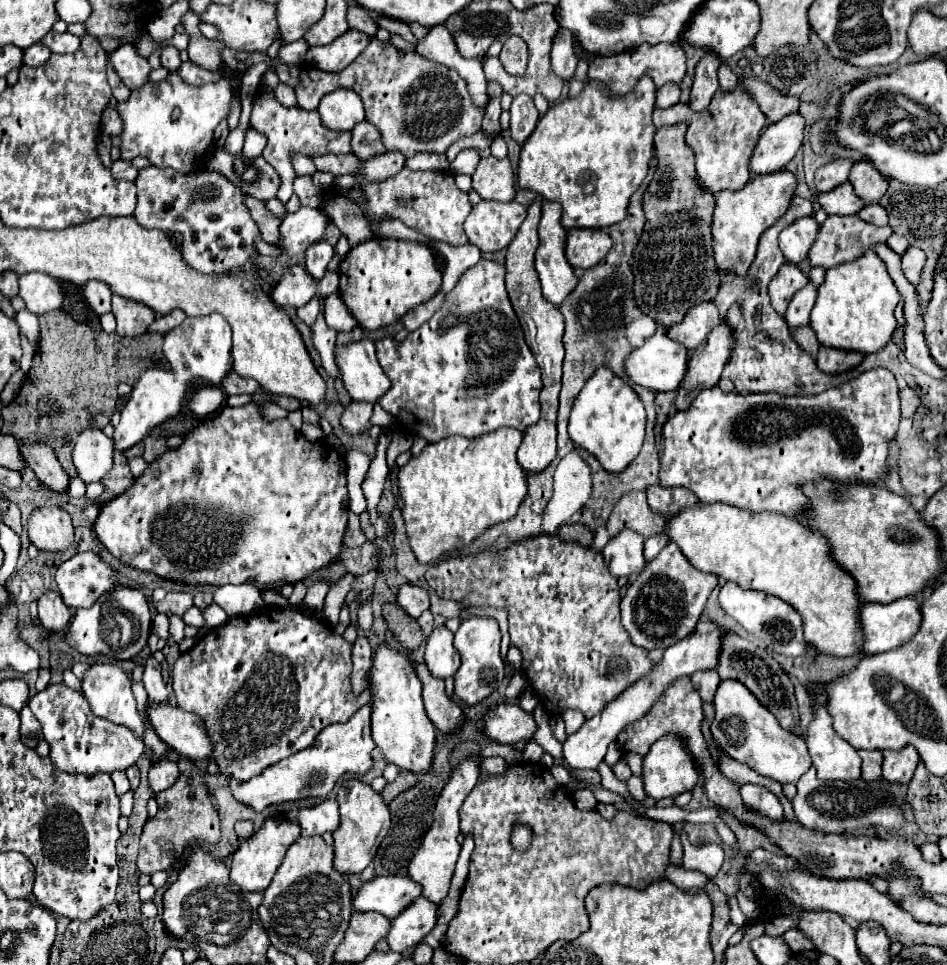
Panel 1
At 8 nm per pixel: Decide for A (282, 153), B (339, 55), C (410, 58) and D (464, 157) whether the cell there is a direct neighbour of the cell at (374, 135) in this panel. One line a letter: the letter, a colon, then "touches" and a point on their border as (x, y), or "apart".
A: touches (350, 141)
B: apart
C: touches (379, 131)
D: apart

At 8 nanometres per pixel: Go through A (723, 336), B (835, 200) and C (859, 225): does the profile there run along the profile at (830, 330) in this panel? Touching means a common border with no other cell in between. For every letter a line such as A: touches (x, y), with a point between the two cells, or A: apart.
A: apart
B: apart
C: touches (850, 261)

